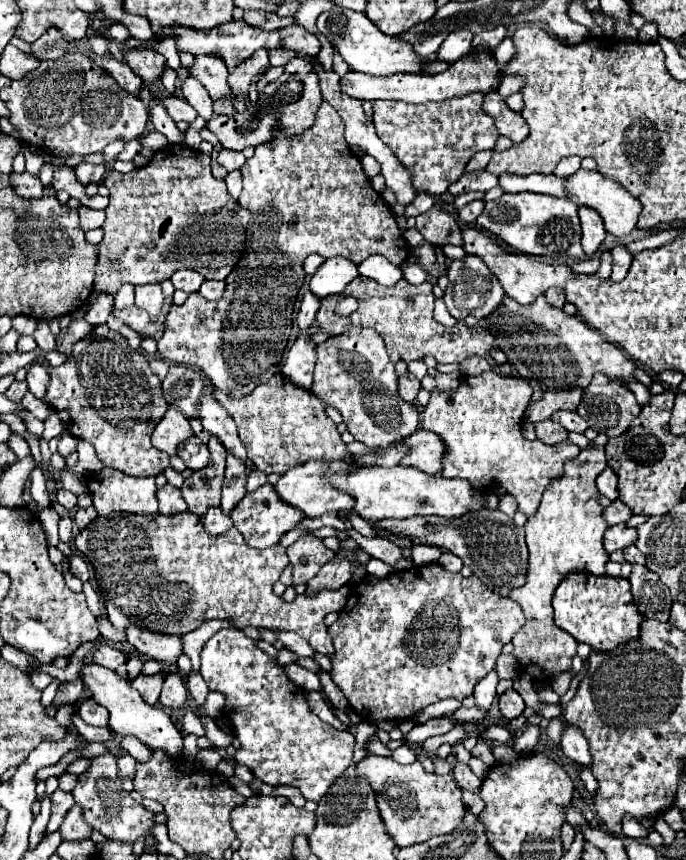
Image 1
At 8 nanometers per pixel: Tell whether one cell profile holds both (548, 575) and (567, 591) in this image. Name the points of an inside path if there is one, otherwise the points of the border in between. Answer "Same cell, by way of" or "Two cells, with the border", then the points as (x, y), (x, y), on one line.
Two cells, with the border (579, 643), (571, 634), (556, 626), (552, 606), (554, 592), (567, 575), (575, 573), (593, 574), (594, 576), (605, 575)

